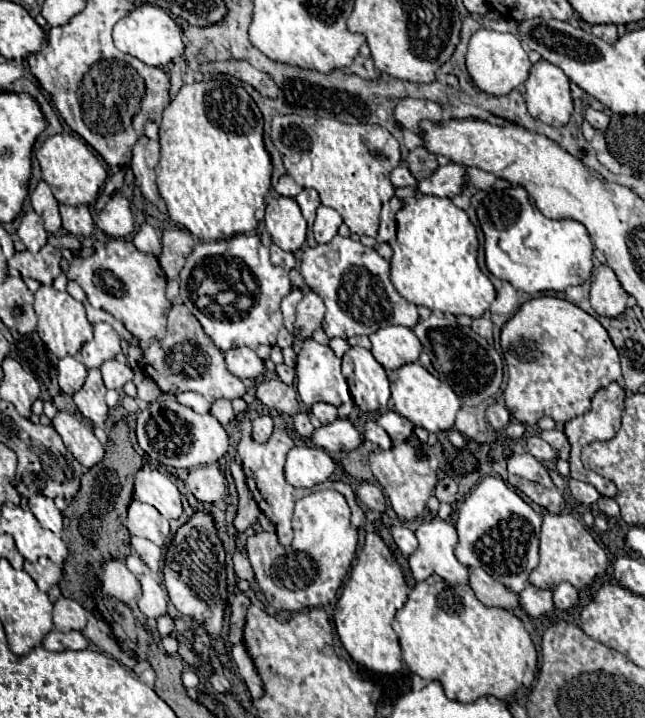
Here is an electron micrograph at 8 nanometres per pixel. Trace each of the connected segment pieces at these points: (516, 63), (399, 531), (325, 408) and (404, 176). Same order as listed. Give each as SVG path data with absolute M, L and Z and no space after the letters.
M479 29L469 41L467 69L481 91L489 95L507 95L511 89L515 89L529 77L531 61L517 35L499 33L493 29Z
M393 525L391 527L391 535L393 535L393 541L395 545L399 547L399 551L403 555L411 555L415 549L417 549L417 537L413 531L409 531L407 527L403 525Z
M315 403L315 405L311 407L311 411L313 411L313 415L315 415L323 425L329 425L331 421L337 419L337 407L327 405L327 403Z
M399 165L391 171L391 183L395 187L407 187L407 185L415 185L415 177L411 175L411 171L407 169L407 165Z

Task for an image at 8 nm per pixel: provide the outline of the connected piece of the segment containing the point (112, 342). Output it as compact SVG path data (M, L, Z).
M97 323L95 325L95 335L91 341L87 341L81 347L81 363L85 367L101 367L103 361L113 359L121 351L121 339L115 333L115 329L107 323Z

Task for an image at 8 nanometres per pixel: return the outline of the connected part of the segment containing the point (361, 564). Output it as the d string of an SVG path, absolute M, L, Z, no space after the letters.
M367 531L365 545L361 547L357 563L351 569L349 581L341 589L337 601L339 609L335 607L333 611L336 633L339 633L339 639L353 661L377 673L397 673L403 667L399 639L391 623L395 611L405 601L407 601L407 585L397 559L377 533Z

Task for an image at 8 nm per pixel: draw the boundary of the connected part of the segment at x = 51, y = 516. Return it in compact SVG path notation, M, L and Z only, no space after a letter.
M43 495L29 497L29 509L33 511L33 515L41 523L41 527L53 531L55 535L61 535L61 531L63 531L63 519L61 519L61 511L55 507L53 499L43 497Z

